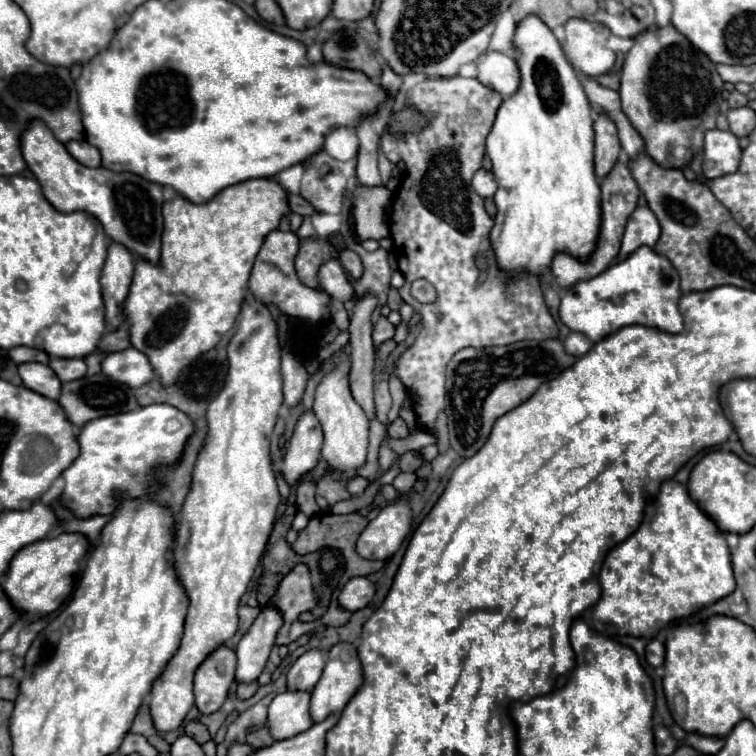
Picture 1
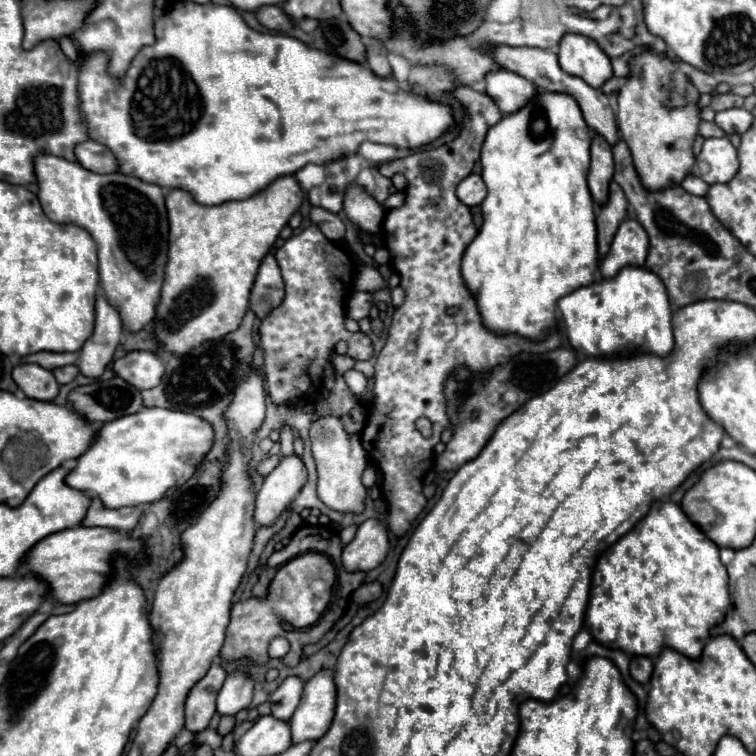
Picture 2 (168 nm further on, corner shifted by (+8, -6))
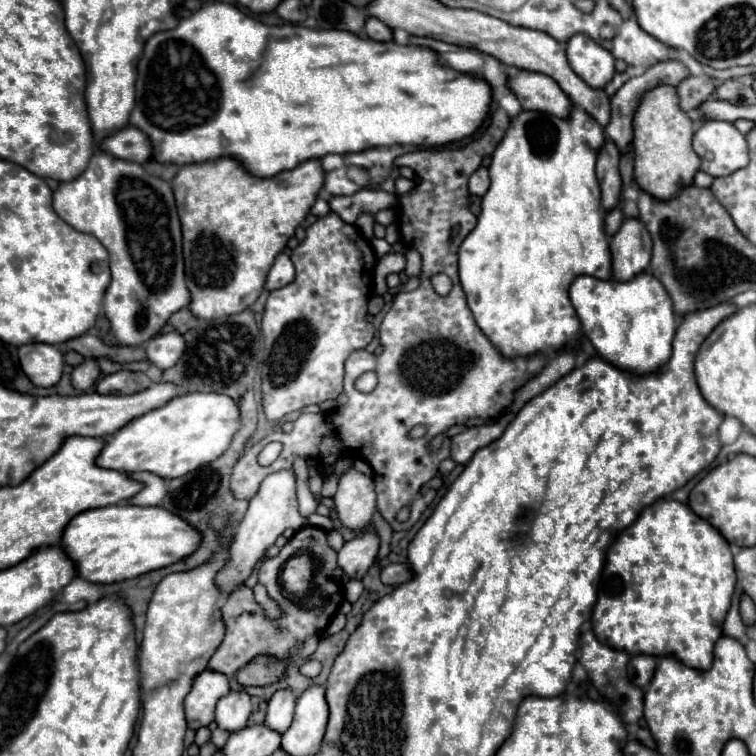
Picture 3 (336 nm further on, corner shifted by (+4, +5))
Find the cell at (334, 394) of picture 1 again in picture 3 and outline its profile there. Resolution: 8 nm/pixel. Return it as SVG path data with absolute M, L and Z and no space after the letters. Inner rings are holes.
M350 467L340 477L334 503L338 519L346 529L364 531L372 523L372 515L376 511L374 481Z

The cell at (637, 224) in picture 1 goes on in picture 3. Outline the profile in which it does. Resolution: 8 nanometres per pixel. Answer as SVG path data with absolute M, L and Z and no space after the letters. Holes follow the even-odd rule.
M624 219L620 231L612 237L610 241L610 251L612 251L612 273L616 281L630 281L632 277L636 277L636 273L644 273L650 265L650 257L652 257L652 239L648 229L644 227L644 223L640 219Z

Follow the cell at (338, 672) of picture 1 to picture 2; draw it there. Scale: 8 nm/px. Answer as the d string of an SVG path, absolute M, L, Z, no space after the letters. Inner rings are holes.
M322 668L314 674L306 686L302 700L290 718L292 726L292 742L318 740L332 724L332 716L336 710L336 684L334 670Z

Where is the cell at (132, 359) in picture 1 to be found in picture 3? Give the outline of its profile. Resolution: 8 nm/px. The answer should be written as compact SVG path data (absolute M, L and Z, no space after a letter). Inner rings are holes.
M170 331L162 333L146 345L148 361L160 369L172 367L184 355L184 335Z

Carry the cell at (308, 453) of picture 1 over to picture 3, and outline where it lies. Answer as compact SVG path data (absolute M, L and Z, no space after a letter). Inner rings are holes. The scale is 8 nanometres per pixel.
M278 471L268 475L256 497L250 501L248 511L242 519L242 523L236 529L236 535L230 543L228 549L228 561L226 565L216 573L216 587L222 593L232 593L232 589L238 589L244 585L244 581L250 577L254 571L256 563L266 555L266 551L274 545L274 541L286 531L286 529L302 529L308 525L308 519L298 513L298 503L296 503L296 475L294 471Z

